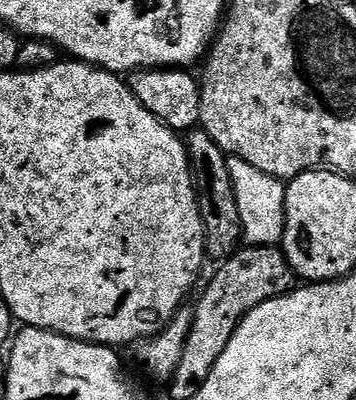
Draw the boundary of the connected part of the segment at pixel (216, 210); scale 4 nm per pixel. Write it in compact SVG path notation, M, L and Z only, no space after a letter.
M204 131L188 134L189 164L193 166L193 184L197 186L197 202L205 224L205 247L210 258L224 263L242 248L243 234L239 219L239 203L235 203L235 187L231 183L231 171L227 171L229 157Z

